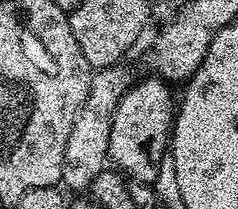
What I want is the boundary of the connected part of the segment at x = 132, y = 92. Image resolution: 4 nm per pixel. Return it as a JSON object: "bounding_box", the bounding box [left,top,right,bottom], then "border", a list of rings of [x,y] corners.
{"bounding_box":[109,76,174,184],"border":[[[159,76],[133,81],[122,96],[114,120],[110,124],[109,159],[132,182],[152,184],[158,180],[158,170],[170,150],[172,124],[174,121],[173,87]]]}

